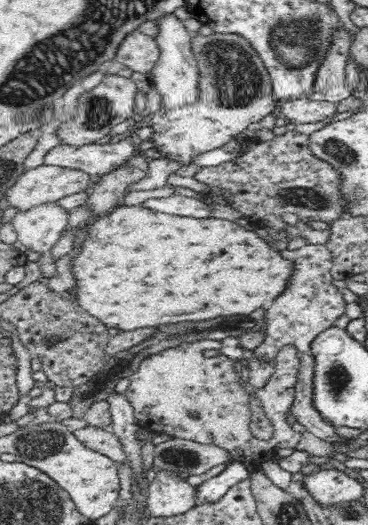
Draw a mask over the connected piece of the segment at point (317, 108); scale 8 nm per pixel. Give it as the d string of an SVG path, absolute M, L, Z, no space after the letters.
M286 100L278 104L278 111L283 117L295 120L296 124L315 124L331 118L337 108L333 102L319 102L319 100Z

